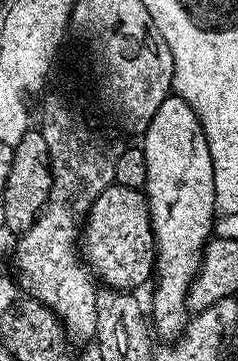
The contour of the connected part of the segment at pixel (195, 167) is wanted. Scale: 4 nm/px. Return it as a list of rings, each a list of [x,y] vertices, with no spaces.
[[[175,93],[169,95],[166,101],[162,101],[162,105],[158,105],[158,113],[154,113],[150,125],[144,130],[142,146],[146,153],[146,181],[142,190],[148,201],[152,232],[156,238],[156,288],[152,291],[150,323],[157,336],[165,335],[165,340],[172,341],[184,330],[190,318],[186,306],[188,293],[200,269],[200,261],[204,258],[204,246],[214,235],[214,224],[218,218],[214,201],[214,169],[203,125],[198,121],[194,109],[190,109],[186,99],[181,99]]]

